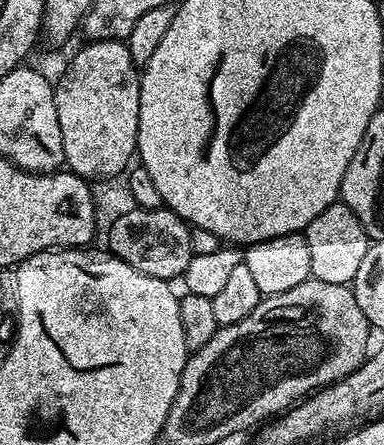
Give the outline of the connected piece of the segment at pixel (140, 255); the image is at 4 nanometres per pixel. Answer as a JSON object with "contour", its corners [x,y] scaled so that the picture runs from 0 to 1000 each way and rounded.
{"contour":[[[435,465],[409,470],[346,467],[341,481],[320,481],[279,517],[281,564],[292,566],[331,598],[352,598],[362,616],[393,616],[393,625],[443,634],[479,622],[487,589],[505,575],[497,553],[497,512]]]}

